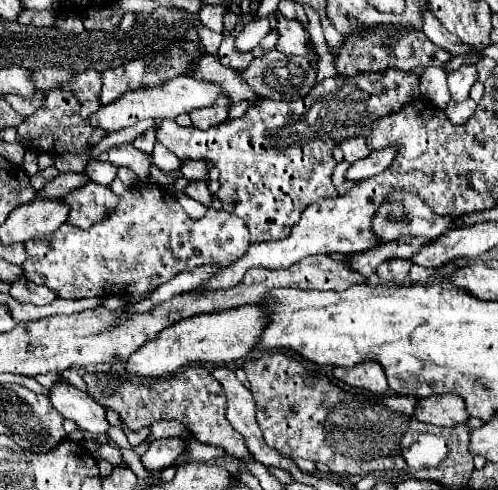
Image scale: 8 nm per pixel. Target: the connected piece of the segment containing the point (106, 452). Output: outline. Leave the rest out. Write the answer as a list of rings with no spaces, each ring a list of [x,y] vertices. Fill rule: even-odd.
[[[104,443],[98,451],[94,451],[94,457],[102,457],[102,459],[108,459],[114,467],[124,467],[126,469],[126,463],[120,455],[120,449],[118,447],[112,447],[110,443]]]

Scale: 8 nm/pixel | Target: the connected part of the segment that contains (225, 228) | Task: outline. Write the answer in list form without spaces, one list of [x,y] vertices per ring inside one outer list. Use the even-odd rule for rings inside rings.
[[[144,185],[128,189],[124,195],[120,195],[118,211],[106,217],[106,221],[92,225],[88,231],[82,231],[70,223],[62,223],[60,229],[56,229],[46,239],[28,239],[28,257],[22,265],[22,271],[26,279],[54,289],[58,297],[64,299],[146,295],[182,271],[192,271],[202,265],[232,265],[246,253],[250,243],[248,239],[250,235],[246,223],[240,217],[234,217],[228,211],[208,209],[208,213],[202,219],[192,219],[166,189],[156,185]]]

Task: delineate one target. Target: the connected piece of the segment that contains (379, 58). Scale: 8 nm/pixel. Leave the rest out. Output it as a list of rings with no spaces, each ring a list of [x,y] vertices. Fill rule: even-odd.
[[[386,27],[374,29],[370,37],[350,37],[344,41],[342,53],[336,55],[336,67],[342,75],[358,75],[358,73],[372,73],[372,71],[386,71],[388,67],[398,67],[400,71],[412,71],[416,67],[440,65],[444,67],[452,55],[446,49],[438,49],[424,33],[402,33],[402,29]]]

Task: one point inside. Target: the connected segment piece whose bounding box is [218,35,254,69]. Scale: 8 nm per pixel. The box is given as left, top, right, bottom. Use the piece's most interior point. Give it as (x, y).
(230, 56)

